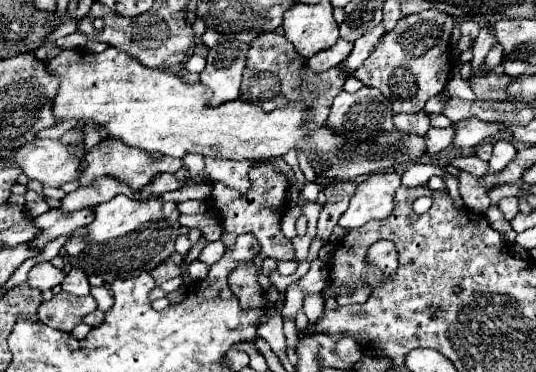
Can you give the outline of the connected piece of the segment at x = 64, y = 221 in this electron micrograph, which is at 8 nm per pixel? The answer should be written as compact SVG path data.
M49 209L47 213L31 219L31 223L35 223L35 227L39 231L27 245L33 251L41 251L49 241L57 239L59 235L67 235L67 233L75 231L75 227L83 227L83 223L89 223L89 221L91 221L91 209L89 211L75 211L75 213Z

